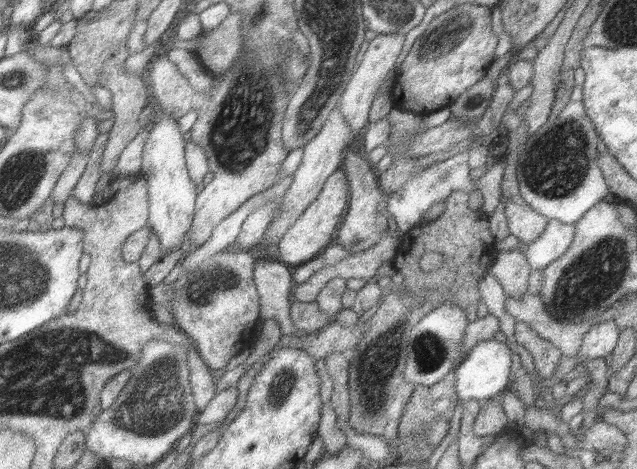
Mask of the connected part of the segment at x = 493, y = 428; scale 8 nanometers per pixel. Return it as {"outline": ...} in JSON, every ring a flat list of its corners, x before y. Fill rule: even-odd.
{"outline":[[507,383,507,387,491,401,485,401,479,409,479,415,475,419,475,425,473,425,473,435,475,437,485,437,485,435,497,435,505,425,507,425,507,415,503,411,503,403,501,403,501,397,507,395,507,393,513,393,513,387,511,383]]}

